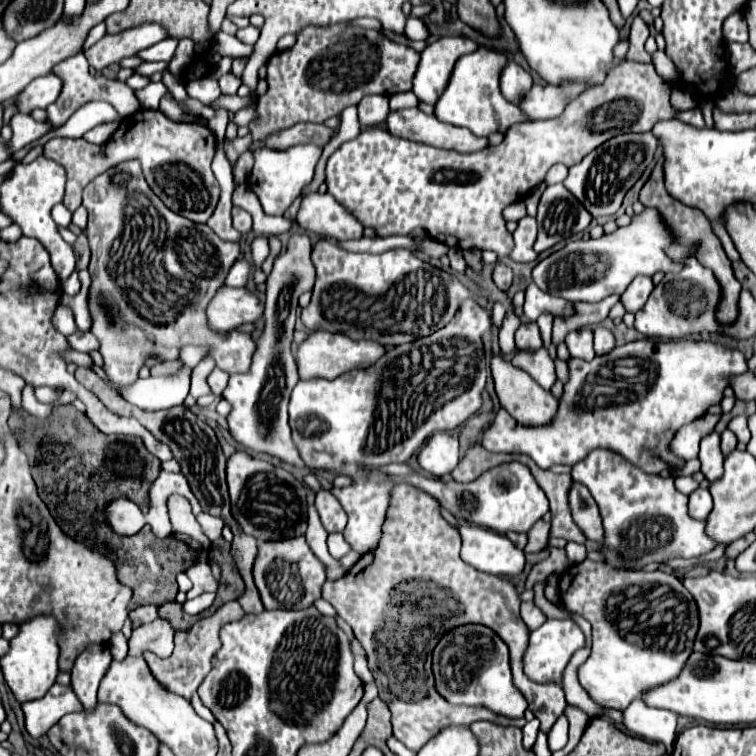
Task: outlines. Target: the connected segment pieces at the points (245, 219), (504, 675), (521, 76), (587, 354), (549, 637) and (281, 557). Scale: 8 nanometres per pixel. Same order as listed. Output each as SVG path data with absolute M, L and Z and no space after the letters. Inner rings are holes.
M236 206L232 210L232 220L234 220L234 228L240 230L242 234L248 234L252 230L252 216L244 208Z
M464 624L450 630L440 638L440 644L434 650L432 670L436 676L436 688L448 702L486 706L508 718L524 716L528 704L512 684L508 646L492 628L484 624Z
M508 62L504 68L502 68L502 74L500 74L500 88L502 88L502 94L510 100L510 102L516 102L518 96L522 92L526 92L528 88L532 86L532 78L530 74L518 66L516 62Z
M580 328L574 330L566 336L566 346L574 358L580 360L592 360L594 358L594 348L592 348L592 330L590 328Z
M548 618L538 630L530 632L528 650L524 654L526 676L530 676L530 680L540 682L540 684L560 682L566 664L570 662L574 652L578 652L584 646L586 646L586 636L584 636L584 632L580 630L580 626L574 620L570 620L570 618L566 618L566 620Z
M302 536L286 542L266 542L266 546L260 544L254 564L254 582L266 610L304 610L320 598L326 582L326 570Z

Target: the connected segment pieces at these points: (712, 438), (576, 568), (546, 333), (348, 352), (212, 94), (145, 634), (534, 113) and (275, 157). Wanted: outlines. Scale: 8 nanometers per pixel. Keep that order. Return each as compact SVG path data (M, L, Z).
M710 432L702 438L700 442L700 462L702 462L702 474L712 482L714 478L720 478L722 474L722 462L724 462L724 454L720 450L720 434L718 432Z
M584 560L580 564L568 566L560 576L560 596L562 606L570 612L584 616L592 624L592 654L578 668L578 682L588 690L594 702L600 706L626 710L632 700L642 698L644 692L658 688L680 676L684 664L688 662L696 632L700 626L696 600L684 590L682 582L666 572L630 572L618 570L606 562Z
M542 314L542 318L538 318L538 326L540 326L540 334L542 334L542 340L544 340L544 346L550 348L552 344L552 320L550 314Z
M310 332L308 338L296 350L296 366L298 366L300 380L312 380L312 378L334 380L348 370L372 366L382 354L384 354L384 348L378 346L378 342L354 342L344 334Z
M204 76L200 80L194 80L194 82L188 82L186 90L188 90L188 94L192 98L198 98L204 104L210 104L210 102L214 102L220 96L218 82L212 80L212 78L208 78L208 76Z
M156 618L154 622L132 632L132 638L128 640L130 656L142 656L144 652L150 650L150 652L166 658L174 650L174 634L176 634L176 630L170 626L168 620Z
M534 84L526 94L520 96L518 104L530 120L546 120L562 114L564 104L570 98L576 98L584 88L586 86L566 86L566 90L558 90L558 86Z
M298 144L288 150L254 150L254 168L248 178L248 188L258 196L264 214L268 216L284 216L290 204L302 194L302 190L314 180L316 164L322 156L322 146L316 144Z

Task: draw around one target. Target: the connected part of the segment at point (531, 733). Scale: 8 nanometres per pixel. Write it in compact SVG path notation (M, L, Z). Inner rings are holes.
M534 718L534 720L530 720L530 722L526 722L526 726L522 728L522 732L524 732L524 748L532 748L534 746L534 742L536 742L536 734L538 734L538 720Z

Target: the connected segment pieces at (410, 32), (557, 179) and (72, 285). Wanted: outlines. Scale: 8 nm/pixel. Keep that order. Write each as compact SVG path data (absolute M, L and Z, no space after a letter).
M408 18L404 34L410 40L426 40L428 38L428 30L426 30L426 26L424 26L424 22L420 18Z
M555 164L547 172L545 182L548 186L563 182L568 175L568 167L564 164Z
M75 270L70 275L68 280L65 280L64 282L62 282L62 290L67 295L74 296L74 295L78 294L78 292L80 291L80 288L81 288L81 283L80 283L79 277L78 277L77 270Z

